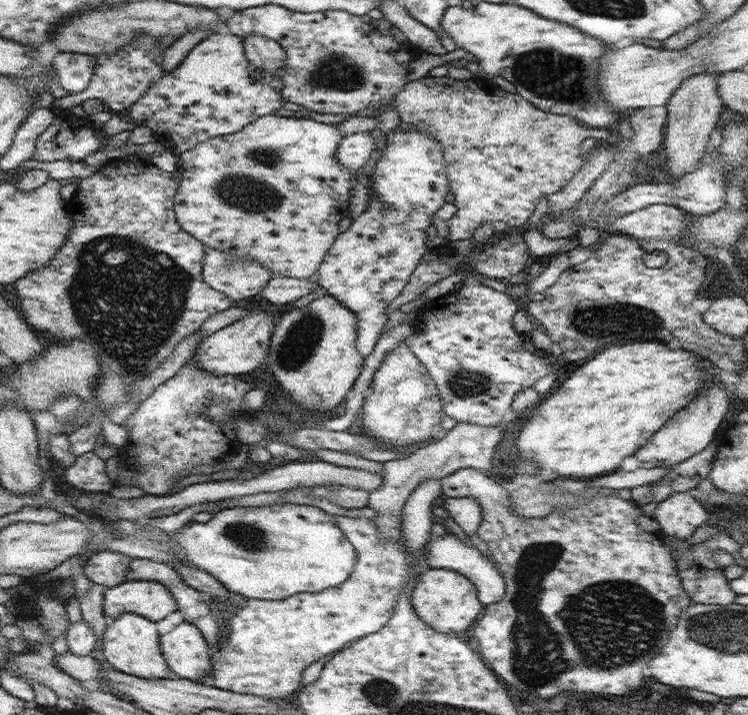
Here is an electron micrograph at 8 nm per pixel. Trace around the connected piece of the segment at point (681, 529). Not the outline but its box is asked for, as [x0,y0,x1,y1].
[654,491,709,540]

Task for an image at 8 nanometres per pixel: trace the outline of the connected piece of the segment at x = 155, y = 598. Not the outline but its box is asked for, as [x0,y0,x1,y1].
[104,581,178,622]

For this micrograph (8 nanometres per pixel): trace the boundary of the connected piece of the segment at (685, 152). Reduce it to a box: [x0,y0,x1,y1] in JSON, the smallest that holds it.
[664,72,725,181]

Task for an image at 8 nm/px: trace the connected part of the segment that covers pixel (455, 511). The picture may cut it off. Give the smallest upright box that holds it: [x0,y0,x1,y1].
[439,496,484,535]

